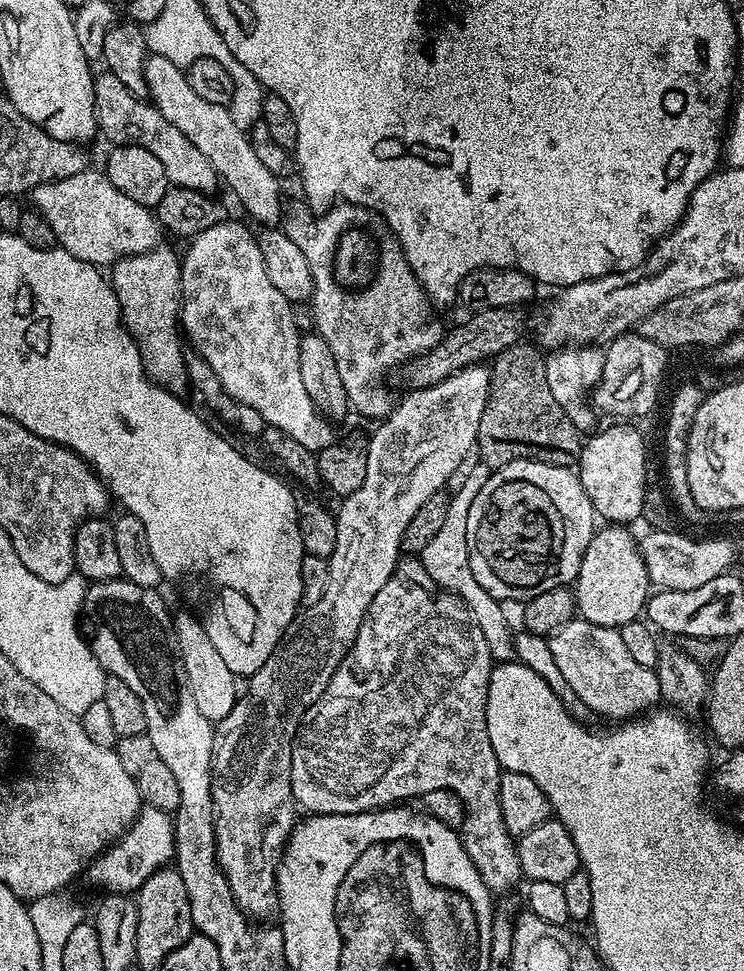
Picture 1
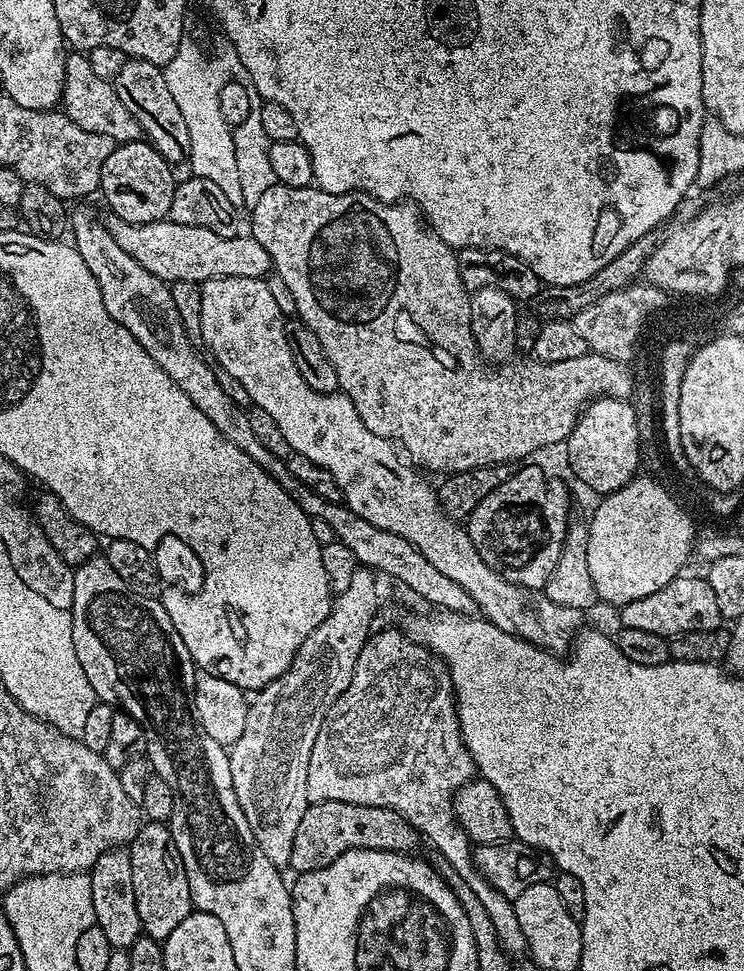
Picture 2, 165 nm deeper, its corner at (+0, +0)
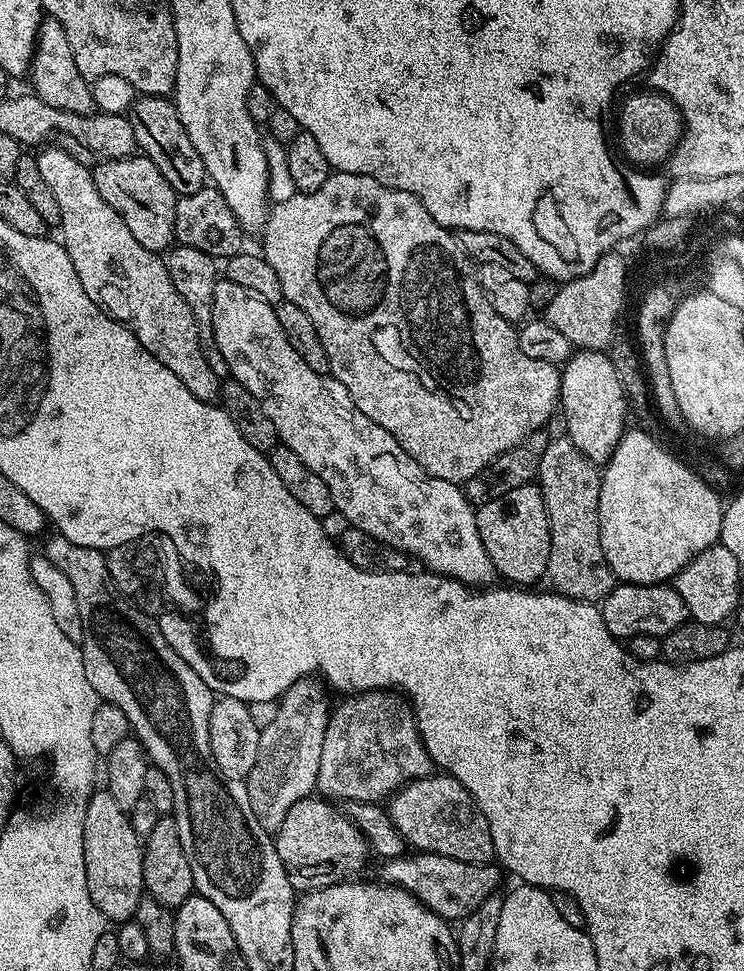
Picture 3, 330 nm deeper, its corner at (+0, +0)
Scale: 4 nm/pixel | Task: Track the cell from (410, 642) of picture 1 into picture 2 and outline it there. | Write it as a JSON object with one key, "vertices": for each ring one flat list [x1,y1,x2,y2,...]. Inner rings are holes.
{"vertices":[[396,628,373,631,362,646,350,686,330,706,322,730,318,730,318,742,310,750,306,794,313,804,354,802,382,806,405,816,486,906,504,952,523,953,526,945,513,901,484,879,474,859,474,845,456,819,456,792,477,771,460,733,456,692,448,668,440,657,400,632]]}

